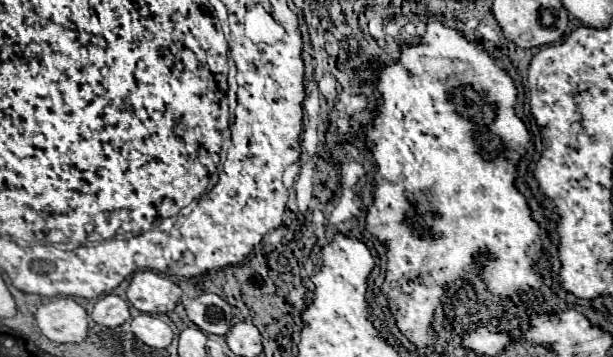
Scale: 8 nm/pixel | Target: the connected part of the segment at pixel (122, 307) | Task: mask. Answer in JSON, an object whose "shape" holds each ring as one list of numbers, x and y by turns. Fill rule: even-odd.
{"shape":[[108,294,104,298,100,298,92,310,92,320,100,326,108,326,108,328,116,328,120,324,124,324,126,320,130,320,130,310,126,300,122,300,116,294]]}

